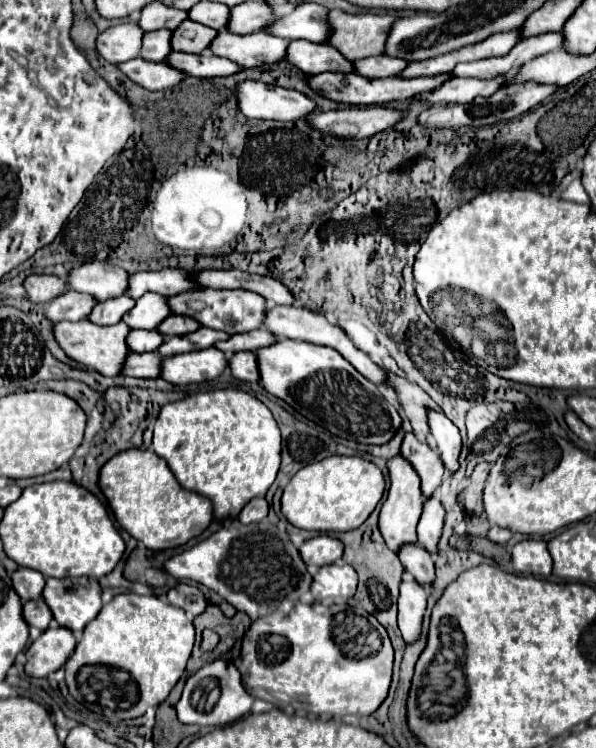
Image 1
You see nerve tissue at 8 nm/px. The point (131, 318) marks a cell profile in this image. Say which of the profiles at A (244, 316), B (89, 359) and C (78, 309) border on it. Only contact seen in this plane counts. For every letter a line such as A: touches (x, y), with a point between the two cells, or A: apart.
A: touches (169, 305)
B: touches (127, 324)
C: apart

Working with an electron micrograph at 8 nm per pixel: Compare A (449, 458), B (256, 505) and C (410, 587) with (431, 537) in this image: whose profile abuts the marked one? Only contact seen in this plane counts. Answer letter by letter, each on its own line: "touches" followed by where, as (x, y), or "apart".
A: apart
B: apart
C: apart

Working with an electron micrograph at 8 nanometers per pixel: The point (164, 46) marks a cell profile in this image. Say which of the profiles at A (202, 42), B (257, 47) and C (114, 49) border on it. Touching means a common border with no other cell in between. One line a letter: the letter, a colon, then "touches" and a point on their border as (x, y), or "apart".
A: touches (170, 40)
B: apart
C: touches (141, 44)

